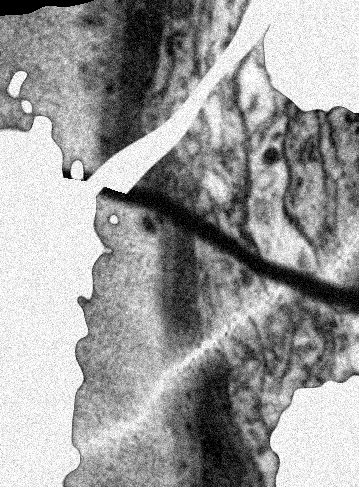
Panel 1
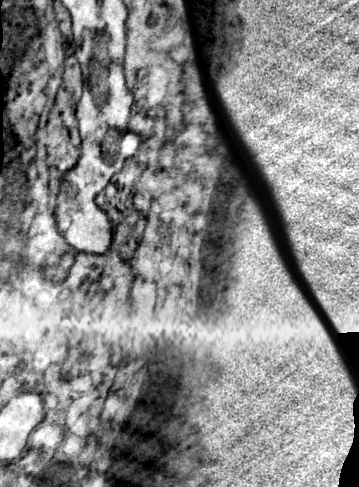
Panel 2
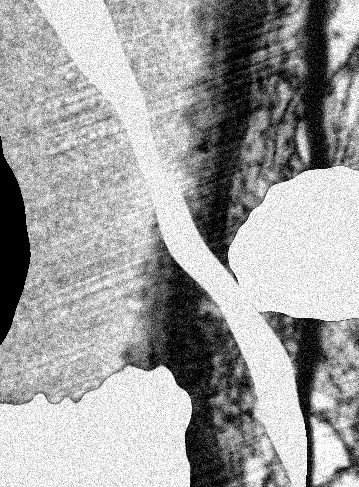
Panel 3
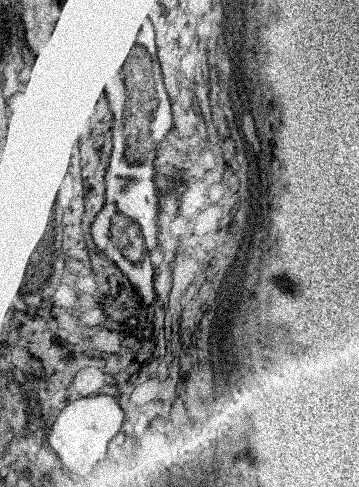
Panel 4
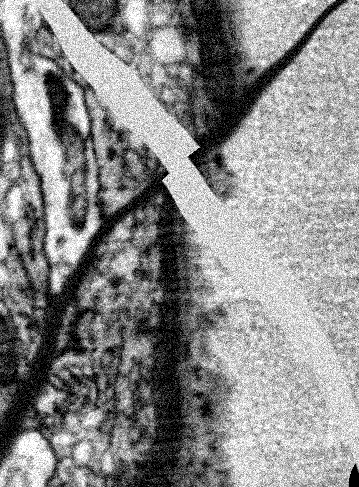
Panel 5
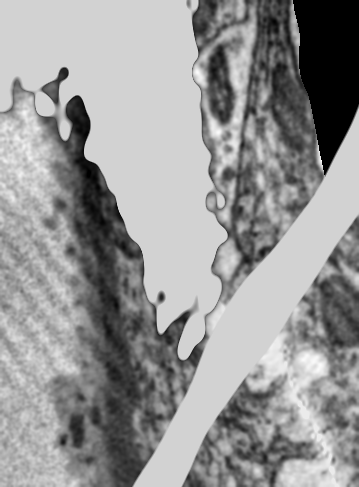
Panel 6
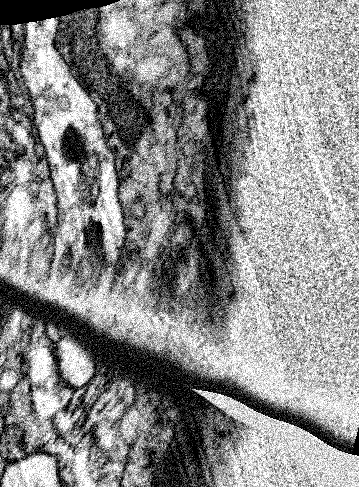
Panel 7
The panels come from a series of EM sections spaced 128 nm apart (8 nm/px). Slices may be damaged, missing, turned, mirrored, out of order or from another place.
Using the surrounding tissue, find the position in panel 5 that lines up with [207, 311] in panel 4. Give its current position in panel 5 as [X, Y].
[146, 349]

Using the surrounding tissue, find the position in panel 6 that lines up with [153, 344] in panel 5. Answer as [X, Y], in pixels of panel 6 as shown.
[135, 354]

